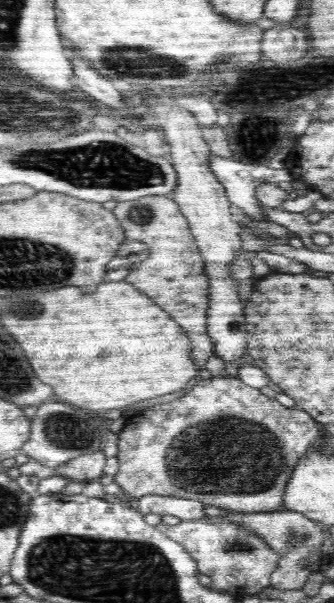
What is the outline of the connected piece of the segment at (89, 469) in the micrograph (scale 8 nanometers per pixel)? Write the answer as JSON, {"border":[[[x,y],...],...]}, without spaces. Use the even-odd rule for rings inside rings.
{"border":[[[103,451],[80,455],[70,459],[65,465],[55,467],[55,474],[65,479],[72,479],[73,482],[87,483],[97,481],[103,475],[107,457]]]}

